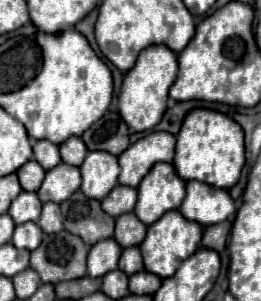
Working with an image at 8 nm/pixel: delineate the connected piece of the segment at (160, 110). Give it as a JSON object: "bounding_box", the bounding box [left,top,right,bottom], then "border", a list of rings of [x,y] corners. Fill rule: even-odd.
{"bounding_box":[119,45,177,131],"border":[[[151,45],[139,53],[135,67],[125,75],[119,93],[119,115],[133,131],[147,131],[161,121],[167,109],[167,93],[175,81],[175,75],[177,55],[165,45]]]}

